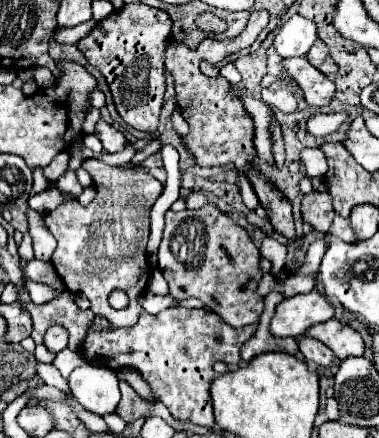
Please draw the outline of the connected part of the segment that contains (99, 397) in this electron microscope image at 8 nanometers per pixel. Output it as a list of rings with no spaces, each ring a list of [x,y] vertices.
[[[83,364],[71,372],[67,382],[75,400],[85,410],[97,416],[113,414],[117,410],[121,394],[119,394],[119,378],[113,370]]]

